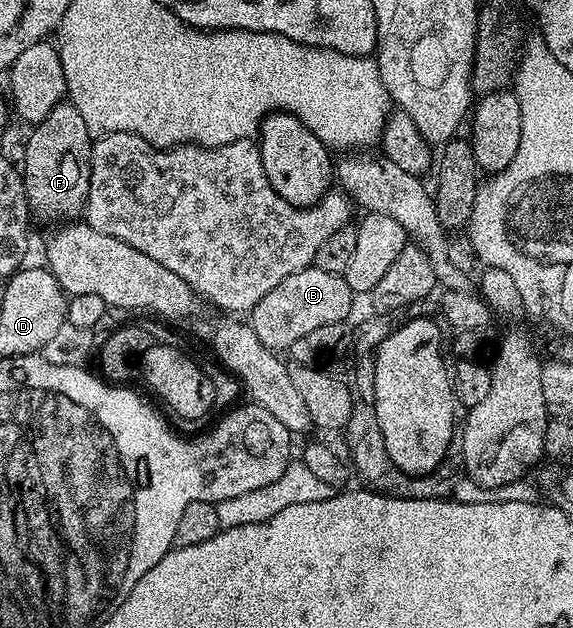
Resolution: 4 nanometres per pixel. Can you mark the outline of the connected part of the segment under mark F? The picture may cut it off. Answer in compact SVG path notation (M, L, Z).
M68 103L56 105L47 115L47 119L36 122L32 126L33 134L25 141L25 169L23 180L25 183L25 197L29 200L30 210L49 221L60 222L62 219L77 219L82 216L85 200L89 194L91 183L91 151L94 138L89 136L87 123L79 116L79 111Z

